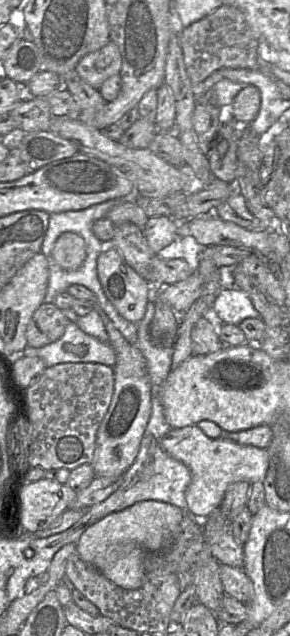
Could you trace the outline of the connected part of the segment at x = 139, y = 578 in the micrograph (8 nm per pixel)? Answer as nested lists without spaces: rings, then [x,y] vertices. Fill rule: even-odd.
[[[141,501],[114,512],[90,526],[77,542],[82,561],[96,568],[115,585],[128,589],[140,588],[145,580],[146,559],[163,551],[180,531],[183,510],[159,502]]]

